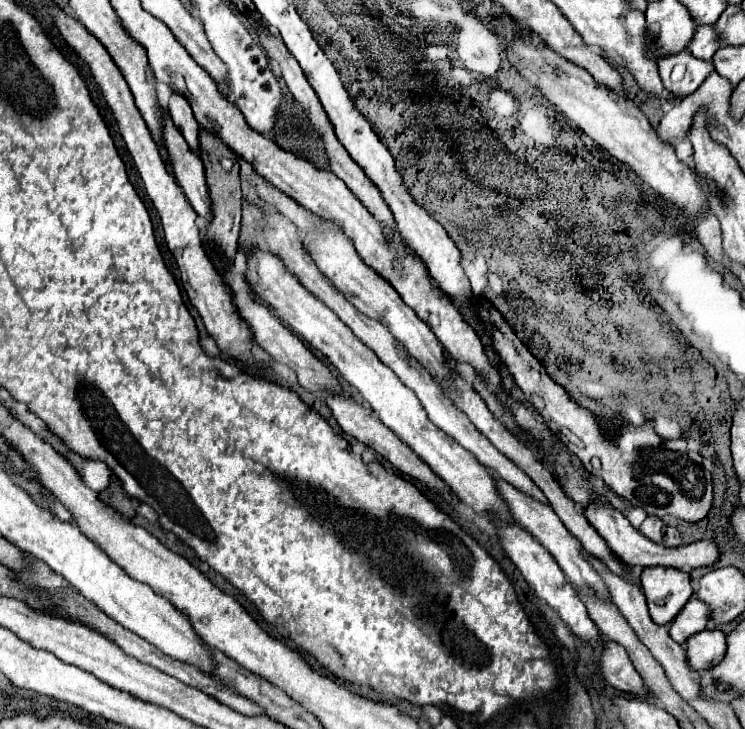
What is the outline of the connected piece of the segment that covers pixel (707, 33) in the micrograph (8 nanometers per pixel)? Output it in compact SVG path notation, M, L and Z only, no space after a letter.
M698 26L686 48L690 50L692 56L700 60L712 60L714 52L720 48L720 40L712 26Z

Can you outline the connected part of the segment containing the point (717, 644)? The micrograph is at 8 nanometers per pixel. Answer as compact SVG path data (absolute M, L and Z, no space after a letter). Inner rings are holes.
M704 630L696 636L690 636L686 642L688 664L692 664L692 668L698 672L714 666L726 652L724 638L726 636L720 630Z

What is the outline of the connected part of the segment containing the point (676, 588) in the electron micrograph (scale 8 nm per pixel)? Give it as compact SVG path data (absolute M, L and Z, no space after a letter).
M664 566L644 568L640 586L646 594L650 616L660 626L670 624L694 594L688 572Z

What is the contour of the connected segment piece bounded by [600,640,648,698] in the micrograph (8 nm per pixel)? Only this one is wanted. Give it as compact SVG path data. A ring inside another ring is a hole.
M612 640L604 642L604 650L600 656L600 674L610 686L614 686L624 694L632 694L636 698L648 696L644 682L636 672L636 668L632 666L626 650Z

